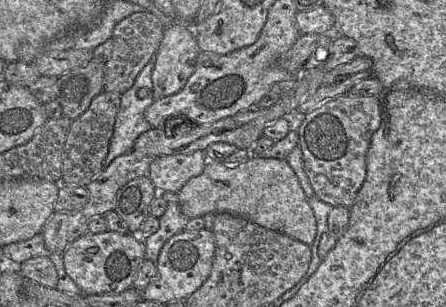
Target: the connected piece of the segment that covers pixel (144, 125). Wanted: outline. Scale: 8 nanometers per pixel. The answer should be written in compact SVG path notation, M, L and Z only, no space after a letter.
M156 53L138 74L133 86L121 95L121 105L115 118L104 168L118 156L131 151L135 140L152 128L144 113L154 102L152 71L155 62Z

